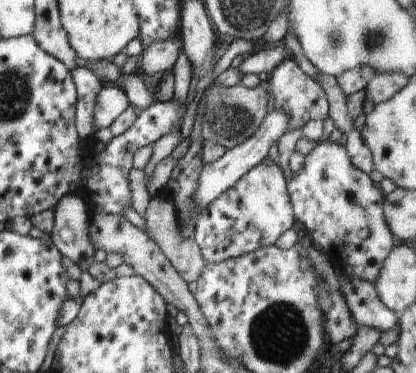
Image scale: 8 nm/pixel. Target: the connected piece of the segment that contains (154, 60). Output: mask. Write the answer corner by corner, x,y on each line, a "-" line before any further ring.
182,37
156,41
148,45
140,55
138,73
154,74
170,70
182,51

